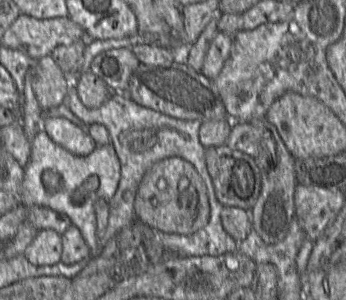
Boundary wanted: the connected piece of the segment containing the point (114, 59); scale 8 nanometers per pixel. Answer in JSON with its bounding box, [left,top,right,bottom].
[89,48,139,94]

